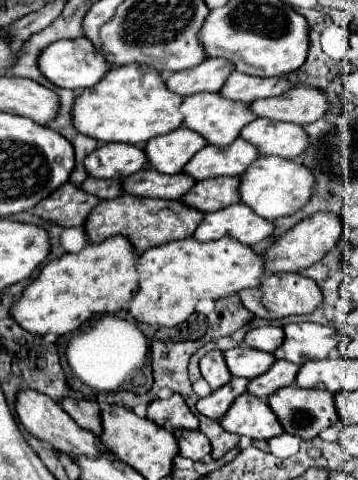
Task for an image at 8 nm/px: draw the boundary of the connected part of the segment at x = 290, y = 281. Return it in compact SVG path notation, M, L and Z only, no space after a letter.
M271 273L263 279L263 285L259 289L245 289L243 293L239 293L243 305L255 313L257 317L263 319L281 319L281 317L289 317L289 315L305 315L305 313L313 313L317 309L319 303L323 303L323 293L319 289L319 285L307 277L303 277L301 273Z

